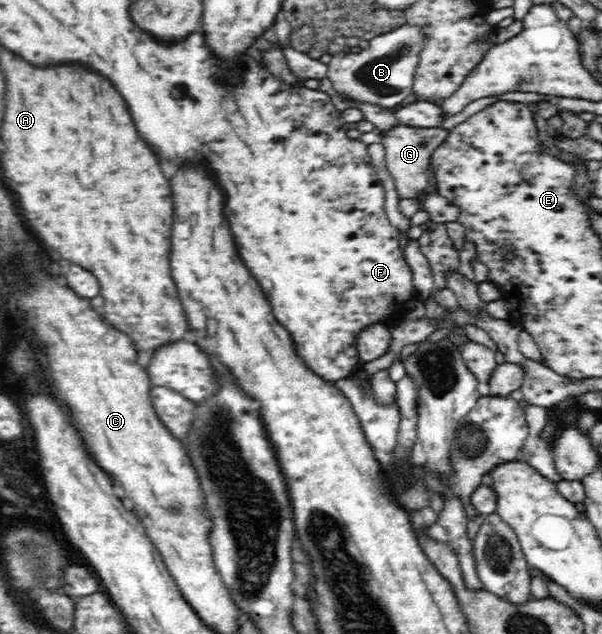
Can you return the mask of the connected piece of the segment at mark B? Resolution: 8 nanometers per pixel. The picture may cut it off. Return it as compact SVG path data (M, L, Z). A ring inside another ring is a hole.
M405 24L369 41L369 47L357 53L341 53L325 58L328 64L326 77L339 97L352 99L354 103L370 103L392 109L412 92L419 53L427 43L421 26Z

